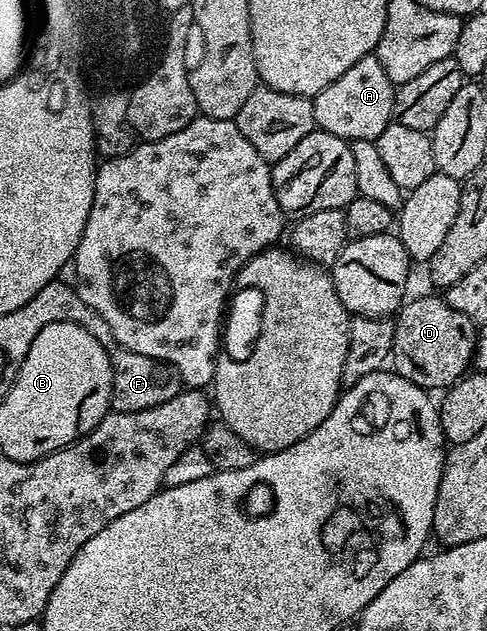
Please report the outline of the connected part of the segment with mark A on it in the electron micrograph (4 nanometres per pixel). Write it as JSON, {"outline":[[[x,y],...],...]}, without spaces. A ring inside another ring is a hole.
{"outline":[[[377,54],[360,57],[348,73],[340,73],[332,85],[328,85],[320,94],[313,96],[314,121],[319,131],[327,131],[336,137],[353,141],[355,139],[377,140],[380,133],[394,118],[395,83],[384,73]]]}

